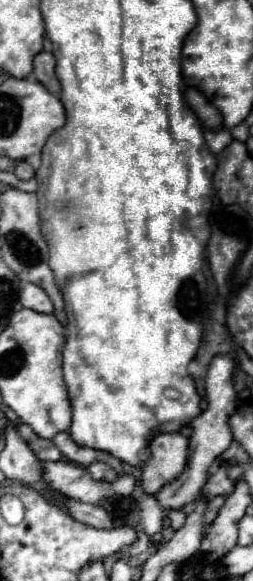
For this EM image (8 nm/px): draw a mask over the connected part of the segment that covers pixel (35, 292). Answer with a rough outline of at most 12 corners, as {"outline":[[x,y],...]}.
{"outline":[[27,283],[19,303],[39,313],[53,313],[47,293]]}

